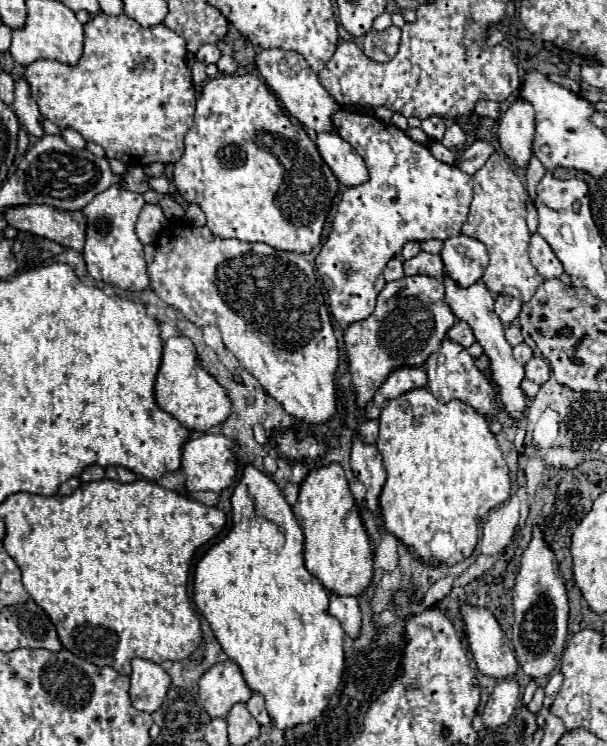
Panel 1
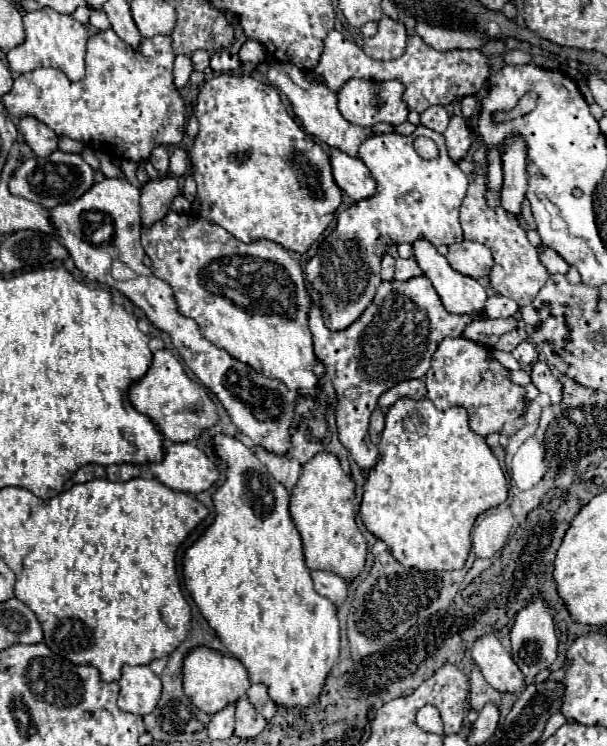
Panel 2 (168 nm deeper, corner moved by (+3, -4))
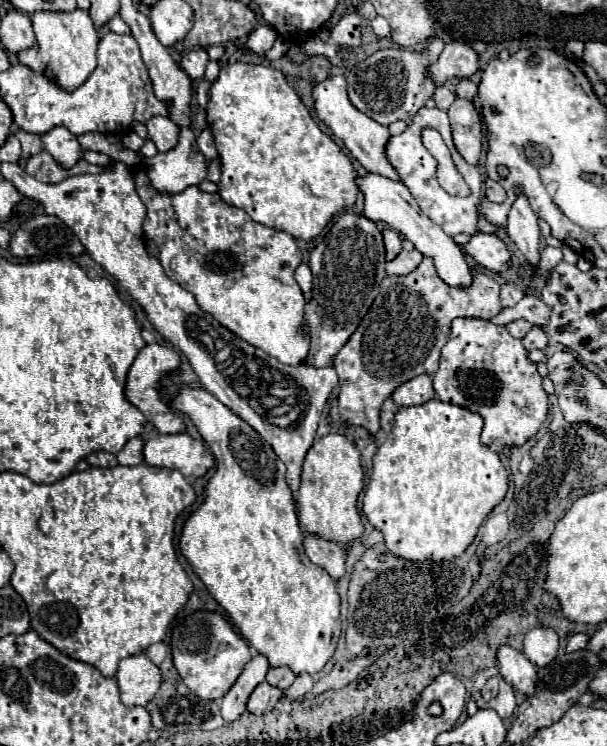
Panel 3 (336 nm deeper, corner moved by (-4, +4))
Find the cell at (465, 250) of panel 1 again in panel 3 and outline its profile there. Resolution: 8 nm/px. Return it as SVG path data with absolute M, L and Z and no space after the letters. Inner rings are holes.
M476 232L464 246L464 250L474 258L476 264L484 266L490 272L502 272L510 266L508 246L498 236Z

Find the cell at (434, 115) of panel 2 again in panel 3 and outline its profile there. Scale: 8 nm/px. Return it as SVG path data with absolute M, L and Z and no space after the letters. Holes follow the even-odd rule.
M446 86L436 88L436 92L434 92L434 102L436 102L436 106L438 106L440 110L448 110L454 100L456 100L456 94L454 94L452 90L448 90Z

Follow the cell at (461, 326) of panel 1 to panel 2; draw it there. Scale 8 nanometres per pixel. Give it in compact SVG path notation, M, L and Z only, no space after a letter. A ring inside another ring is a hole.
M509 316L509 318L497 318L497 320L491 320L491 318L485 318L485 320L475 320L473 324L469 324L469 328L465 328L463 336L469 338L469 340L477 340L479 344L489 344L489 346L495 346L499 336L517 328L519 326L519 320Z

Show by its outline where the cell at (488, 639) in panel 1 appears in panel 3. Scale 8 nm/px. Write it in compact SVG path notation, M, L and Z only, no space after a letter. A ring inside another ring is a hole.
M502 644L496 650L496 660L498 660L500 676L508 684L512 684L516 690L520 690L526 696L534 694L536 680L538 680L536 666L522 652L510 648L508 644Z

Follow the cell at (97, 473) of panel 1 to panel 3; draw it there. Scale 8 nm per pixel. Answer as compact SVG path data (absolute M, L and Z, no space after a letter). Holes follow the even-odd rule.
M92 452L92 454L86 458L86 462L88 462L90 466L100 466L100 468L108 468L108 466L116 466L116 464L118 464L118 462L116 462L116 456L110 454L110 452Z

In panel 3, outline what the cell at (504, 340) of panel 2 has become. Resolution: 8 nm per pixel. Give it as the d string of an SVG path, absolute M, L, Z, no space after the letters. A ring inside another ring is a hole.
M514 320L514 322L510 322L510 324L506 326L506 330L508 330L514 338L524 338L530 328L532 328L532 324L528 324L526 320Z

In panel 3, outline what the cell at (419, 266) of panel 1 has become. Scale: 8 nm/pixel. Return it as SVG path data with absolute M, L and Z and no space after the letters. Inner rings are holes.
M402 250L392 262L386 264L386 272L392 276L406 276L410 274L422 260L422 254L418 250L412 250L412 252L406 252Z

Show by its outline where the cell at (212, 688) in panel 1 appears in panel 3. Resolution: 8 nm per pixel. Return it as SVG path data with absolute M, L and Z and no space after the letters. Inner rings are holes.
M194 612L172 632L172 656L184 684L202 700L224 698L252 658L252 650L232 626L214 612Z

